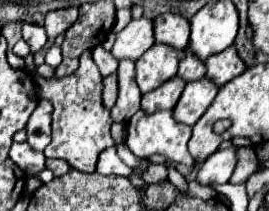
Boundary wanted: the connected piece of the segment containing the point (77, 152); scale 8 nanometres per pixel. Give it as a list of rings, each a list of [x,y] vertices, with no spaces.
[[[86,51],[80,57],[80,67],[76,73],[68,77],[52,77],[52,79],[42,79],[36,77],[36,91],[40,97],[46,97],[54,105],[52,113],[52,143],[44,149],[46,157],[50,159],[64,159],[68,165],[76,171],[90,173],[94,171],[88,169],[88,165],[96,165],[98,156],[104,149],[114,145],[114,139],[110,137],[110,109],[102,105],[102,75],[92,61],[90,51]]]

